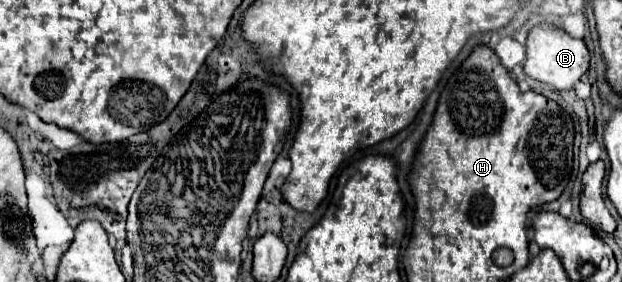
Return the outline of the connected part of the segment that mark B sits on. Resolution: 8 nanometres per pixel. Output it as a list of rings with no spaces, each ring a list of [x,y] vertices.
[[[542,22],[528,32],[524,72],[530,78],[540,80],[556,90],[570,90],[588,72],[588,68],[590,68],[590,52],[584,40],[572,38],[568,32],[548,22]]]

